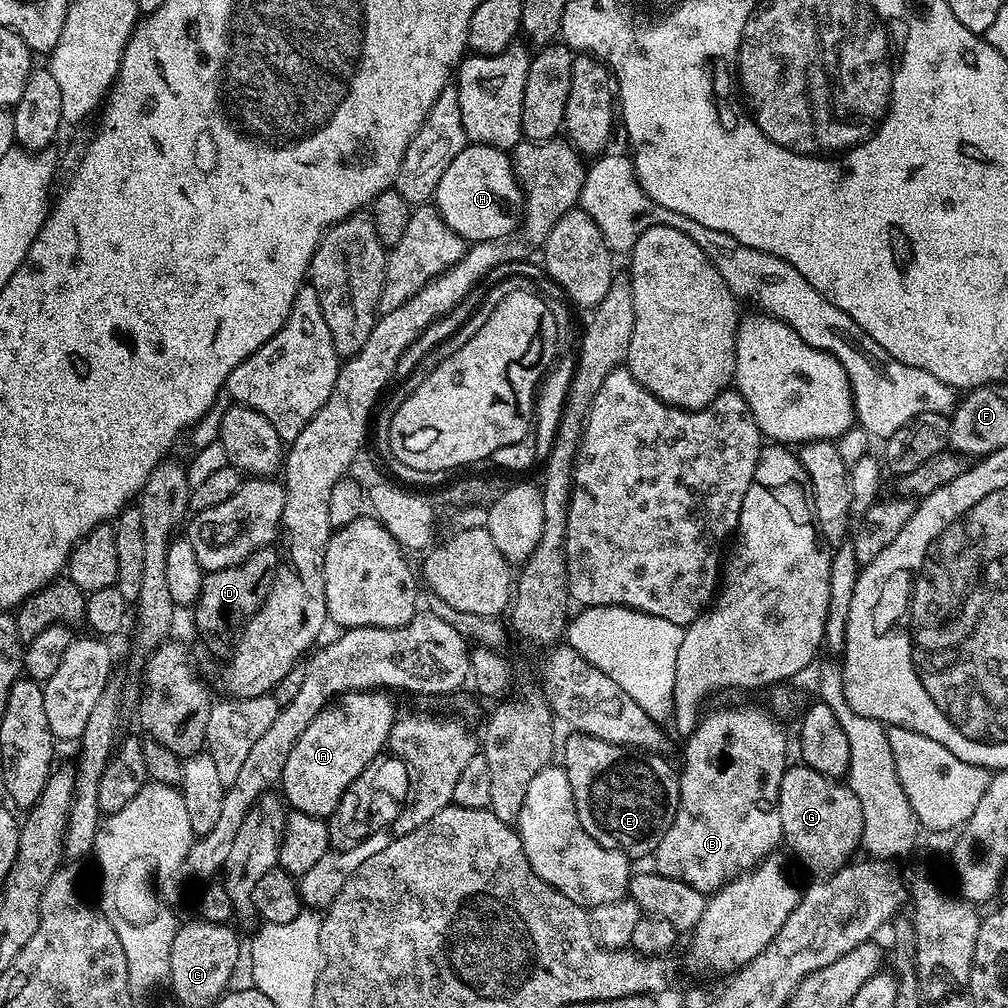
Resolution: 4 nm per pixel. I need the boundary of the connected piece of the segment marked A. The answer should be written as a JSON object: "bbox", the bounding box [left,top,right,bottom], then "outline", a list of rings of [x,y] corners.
{"bbox":[279,690,398,818],"outline":[[[384,690],[344,692],[341,696],[329,700],[327,706],[316,715],[314,722],[310,722],[310,726],[302,730],[302,738],[294,742],[290,758],[286,758],[286,770],[282,770],[279,782],[289,809],[321,818],[331,816],[338,802],[342,802],[342,794],[346,794],[350,782],[354,782],[354,778],[358,778],[358,774],[366,770],[370,761],[385,751],[390,730],[398,719],[398,711],[396,712],[388,696],[391,695]]]}

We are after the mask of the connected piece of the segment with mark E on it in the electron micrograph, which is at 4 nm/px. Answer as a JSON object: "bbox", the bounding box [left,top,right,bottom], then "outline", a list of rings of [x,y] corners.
{"bbox":[562,731,680,858],"outline":[[[573,731],[569,735],[562,740],[562,767],[566,778],[570,778],[582,830],[586,830],[594,842],[623,852],[629,858],[651,857],[678,810],[680,777],[677,769],[671,768],[660,756],[646,756],[650,754],[582,732]]]}

